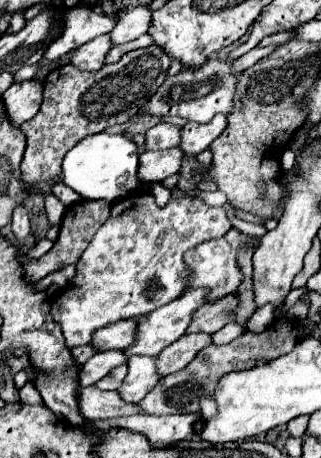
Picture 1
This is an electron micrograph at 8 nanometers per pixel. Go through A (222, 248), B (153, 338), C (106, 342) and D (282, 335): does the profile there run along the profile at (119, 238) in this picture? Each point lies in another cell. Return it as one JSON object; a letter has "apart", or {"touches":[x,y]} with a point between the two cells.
{"A":{"touches":[194,247]},"B":{"touches":[160,306]},"C":{"touches":[110,323]},"D":"apart"}

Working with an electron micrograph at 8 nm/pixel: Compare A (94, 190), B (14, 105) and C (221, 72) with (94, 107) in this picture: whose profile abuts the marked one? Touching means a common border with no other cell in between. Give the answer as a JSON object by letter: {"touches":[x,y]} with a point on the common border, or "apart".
{"A":{"touches":[71,147]},"B":{"touches":[40,104]},"C":{"touches":[152,94]}}

